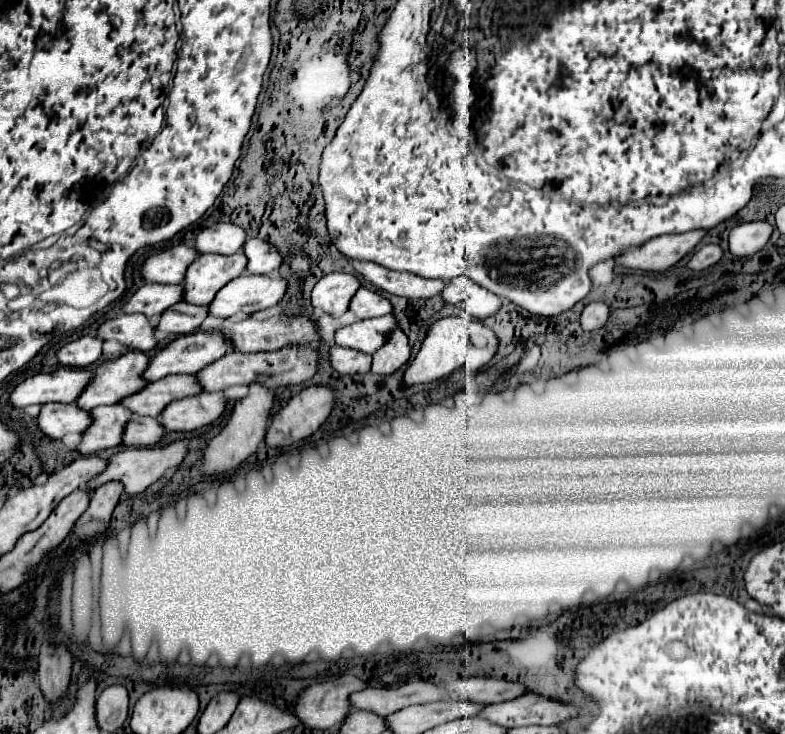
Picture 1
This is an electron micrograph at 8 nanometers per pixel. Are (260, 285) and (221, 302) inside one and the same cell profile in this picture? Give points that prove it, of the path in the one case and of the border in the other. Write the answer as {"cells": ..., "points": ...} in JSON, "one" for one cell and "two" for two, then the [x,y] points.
{"cells":"one","points":[[232,304]]}

